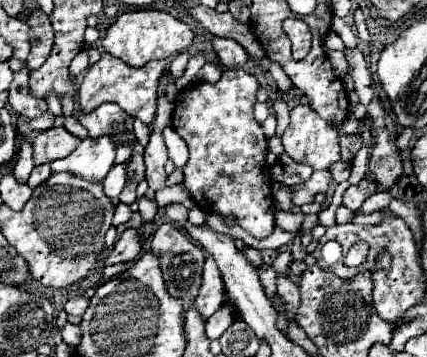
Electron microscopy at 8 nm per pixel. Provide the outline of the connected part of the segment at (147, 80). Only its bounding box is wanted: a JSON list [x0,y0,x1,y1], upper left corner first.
[79,53,169,125]

